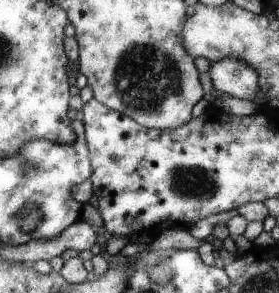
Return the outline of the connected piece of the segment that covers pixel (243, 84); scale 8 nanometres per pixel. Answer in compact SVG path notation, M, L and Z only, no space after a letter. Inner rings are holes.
M230 56L212 62L207 74L213 88L224 96L254 101L259 88L258 74L241 59Z

